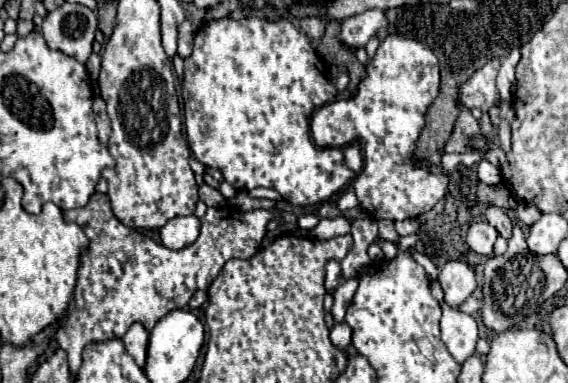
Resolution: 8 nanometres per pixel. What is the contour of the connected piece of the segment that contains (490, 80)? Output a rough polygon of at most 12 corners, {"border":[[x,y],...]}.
{"border":[[492,59],[460,85],[460,103],[478,105],[482,133],[496,129],[488,109],[498,101],[500,59]]}

